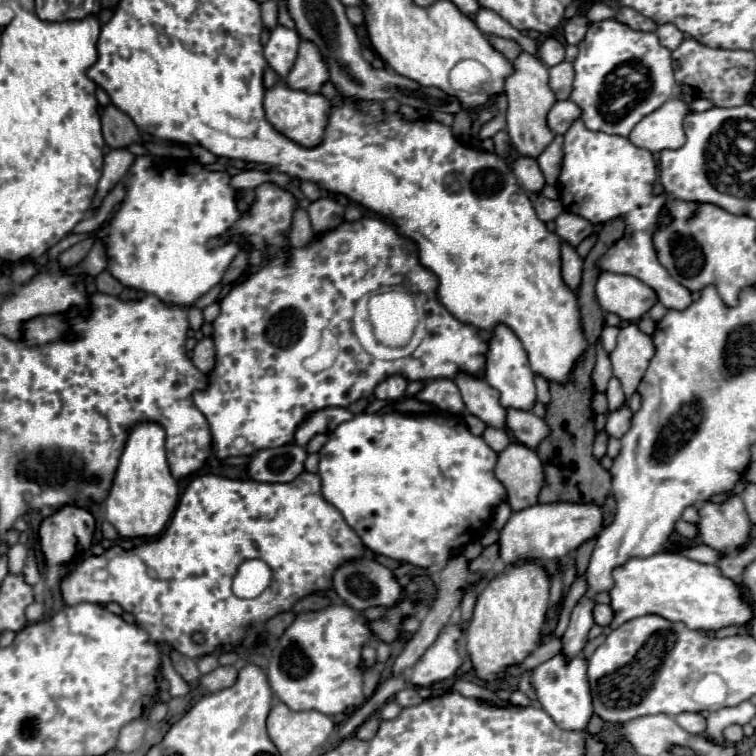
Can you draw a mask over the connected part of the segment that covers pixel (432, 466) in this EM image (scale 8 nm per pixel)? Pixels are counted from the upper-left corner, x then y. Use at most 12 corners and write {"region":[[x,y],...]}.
{"region":[[361,413],[319,451],[365,547],[439,573],[501,501],[457,415]]}

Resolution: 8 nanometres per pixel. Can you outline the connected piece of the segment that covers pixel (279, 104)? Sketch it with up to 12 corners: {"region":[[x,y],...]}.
{"region":[[285,83],[265,91],[267,121],[301,147],[323,141],[331,101]]}

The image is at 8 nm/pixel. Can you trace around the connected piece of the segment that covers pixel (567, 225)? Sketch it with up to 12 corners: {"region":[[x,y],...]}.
{"region":[[563,211],[557,235],[577,247],[595,231],[587,219]]}

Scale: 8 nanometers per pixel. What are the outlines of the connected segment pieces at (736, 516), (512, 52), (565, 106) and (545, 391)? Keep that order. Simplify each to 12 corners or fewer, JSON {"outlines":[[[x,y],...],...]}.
{"outlines":[[[739,497],[699,507],[701,539],[723,557],[749,543]],[[489,37],[493,47],[507,59],[519,57],[523,51],[515,41]],[[569,99],[557,101],[547,117],[555,135],[563,135],[579,107]],[[543,377],[535,379],[537,399],[547,407],[551,401],[549,383]]]}

